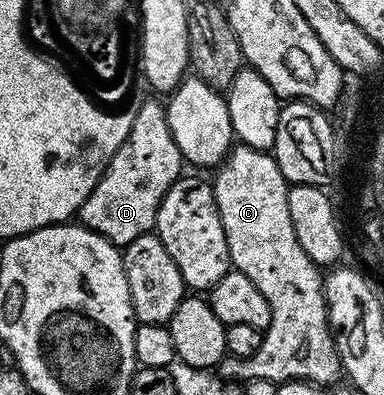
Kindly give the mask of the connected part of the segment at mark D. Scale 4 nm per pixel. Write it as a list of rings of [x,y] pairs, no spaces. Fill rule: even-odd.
[[[149,100],[142,101],[129,122],[129,134],[124,144],[115,152],[93,190],[92,230],[118,248],[127,247],[131,240],[150,233],[157,224],[157,209],[162,196],[173,182],[182,177],[181,166],[183,159],[171,136],[165,106]]]

